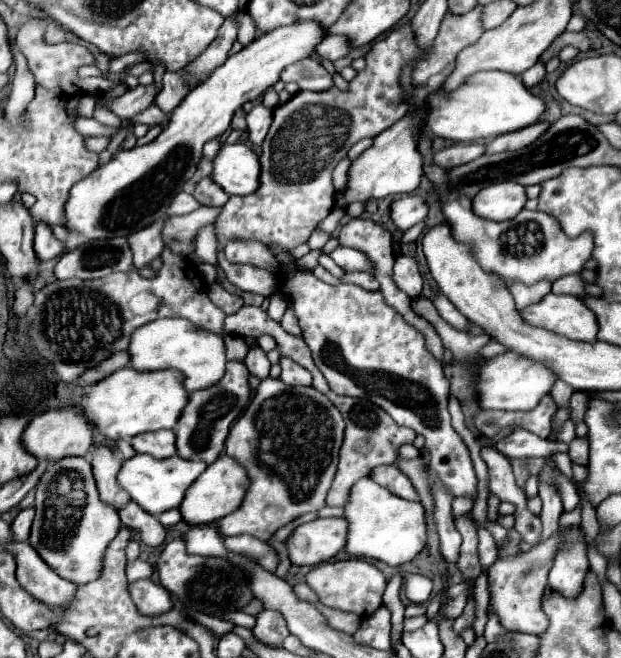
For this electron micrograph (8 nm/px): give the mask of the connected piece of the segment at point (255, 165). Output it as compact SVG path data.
M242 142L226 144L214 158L212 178L230 196L252 194L260 182L260 158Z

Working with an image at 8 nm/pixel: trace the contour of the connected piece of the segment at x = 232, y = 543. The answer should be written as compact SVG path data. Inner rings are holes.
M234 536L234 538L226 538L224 542L226 542L228 550L246 552L246 554L254 556L266 570L276 570L278 564L280 564L278 552L270 544L266 544L266 542L258 540L258 538L252 538L252 536Z

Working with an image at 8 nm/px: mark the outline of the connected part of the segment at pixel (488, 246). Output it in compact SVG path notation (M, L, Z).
M450 194L450 198L440 198L440 202L452 234L464 242L474 244L474 254L484 270L502 276L502 280L508 284L512 284L514 280L534 284L542 278L554 282L556 278L582 272L584 264L592 258L594 234L586 230L578 238L568 238L558 220L546 212L522 210L512 220L494 222L478 218L472 212L470 198L454 198L454 194Z

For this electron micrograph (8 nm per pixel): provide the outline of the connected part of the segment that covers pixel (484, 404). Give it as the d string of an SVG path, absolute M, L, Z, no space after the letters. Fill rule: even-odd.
M506 352L492 360L482 360L480 376L478 376L478 394L480 394L480 408L490 410L512 410L512 412L528 412L538 402L550 394L558 376L550 366L544 362L536 362L516 352Z

